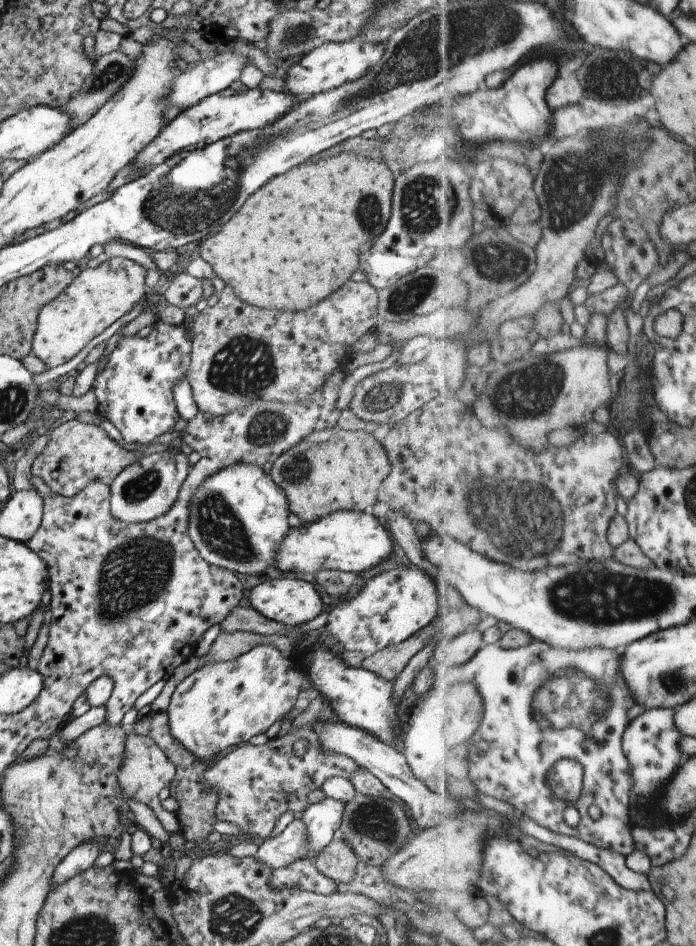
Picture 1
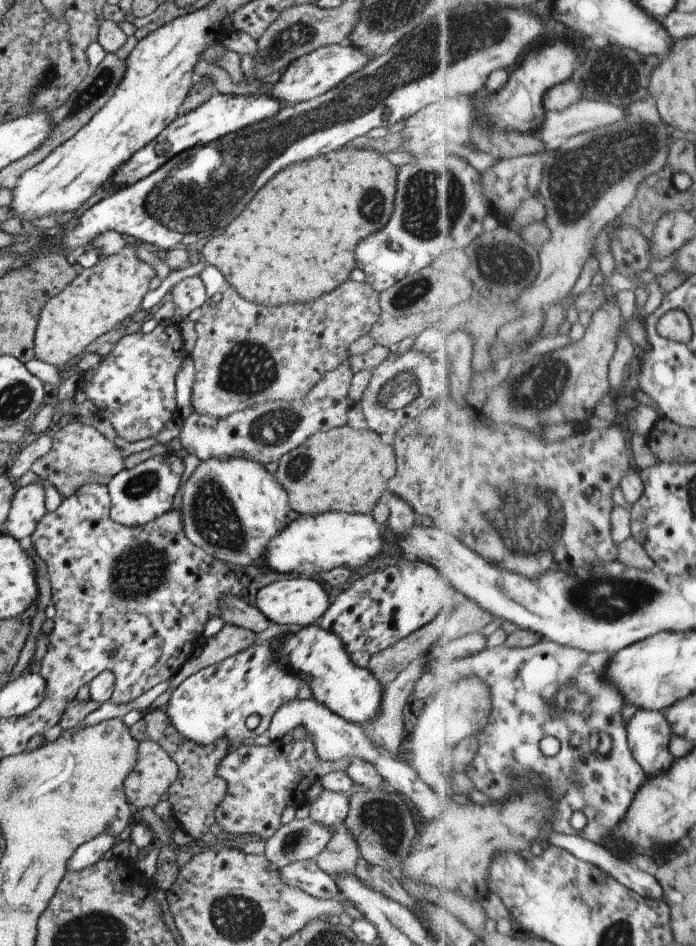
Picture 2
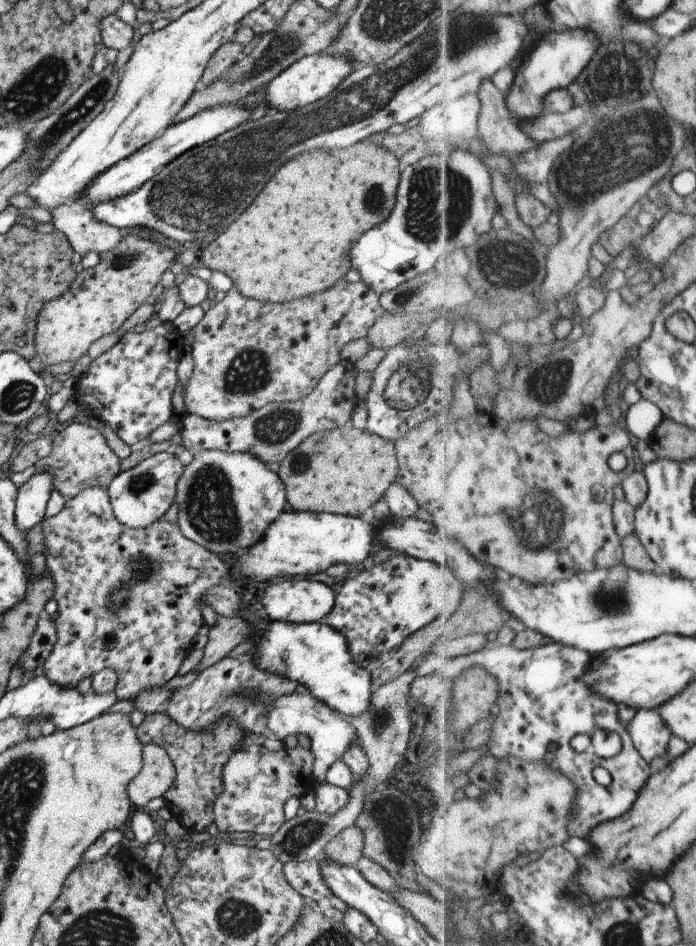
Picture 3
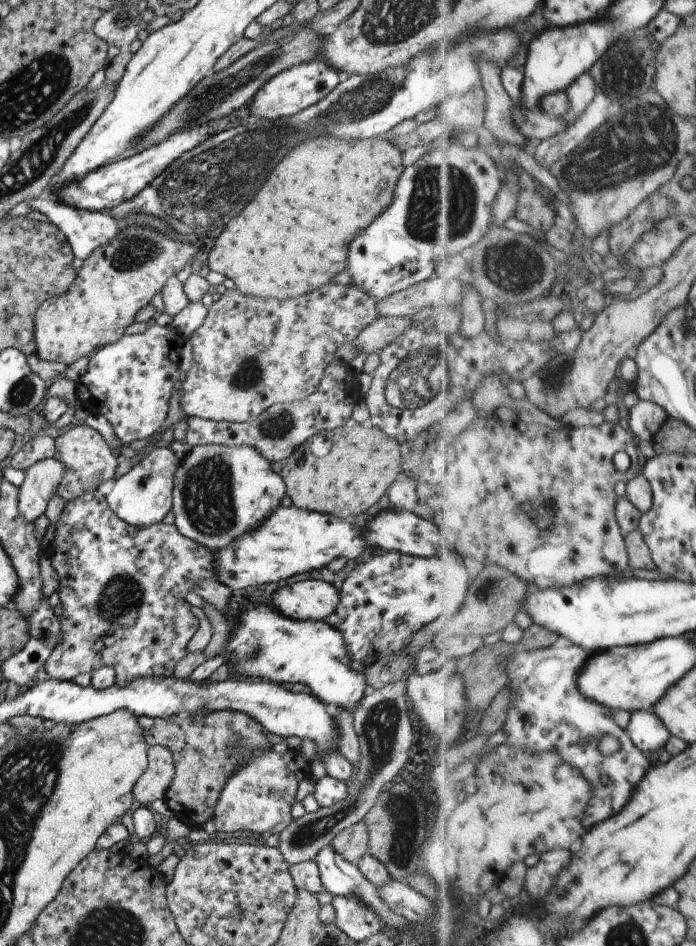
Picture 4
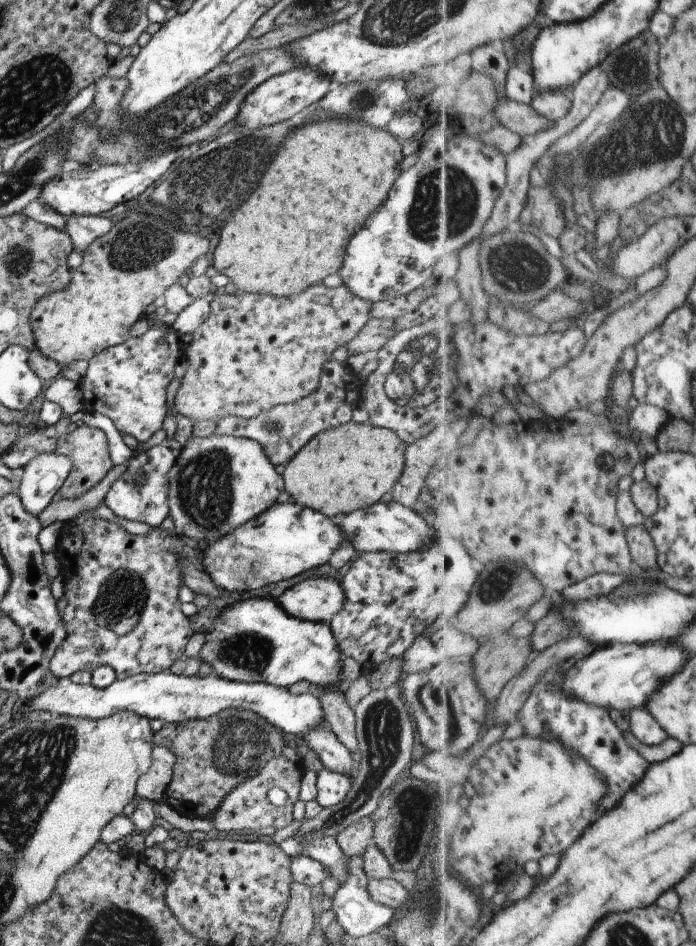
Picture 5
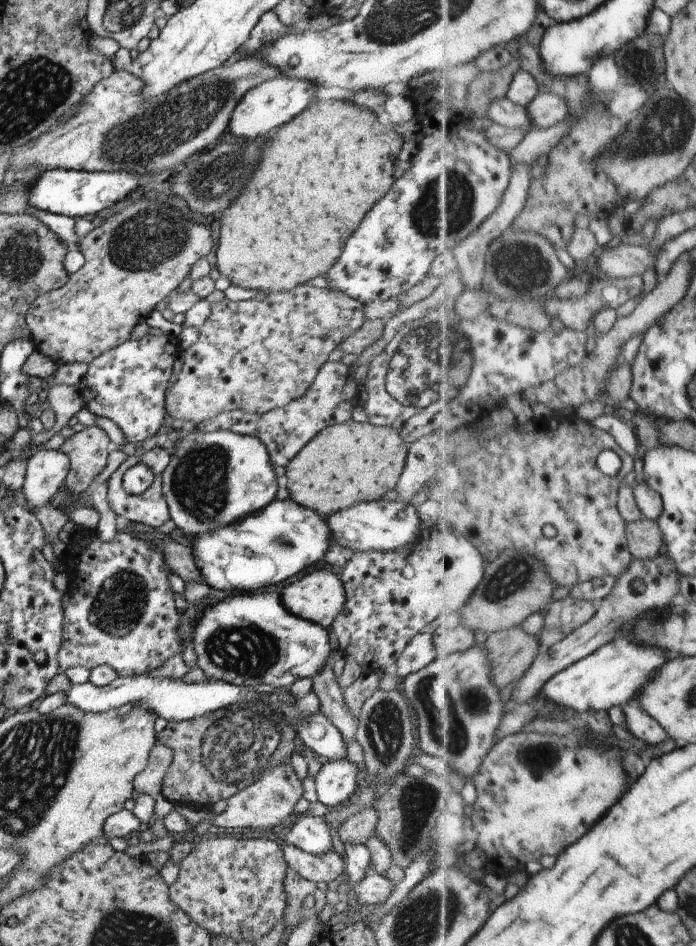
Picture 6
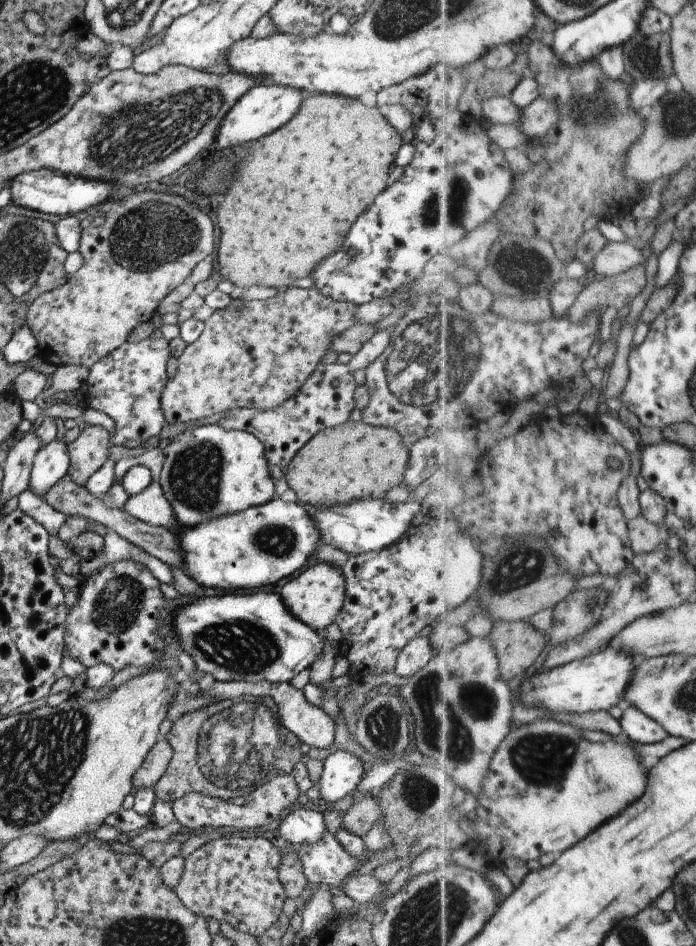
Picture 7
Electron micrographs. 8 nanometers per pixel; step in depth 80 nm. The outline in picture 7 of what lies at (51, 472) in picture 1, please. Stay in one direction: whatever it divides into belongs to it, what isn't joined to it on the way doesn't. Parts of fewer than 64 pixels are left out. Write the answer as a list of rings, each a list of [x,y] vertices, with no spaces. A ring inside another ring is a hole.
[[[90,426],[80,436],[67,444],[70,468],[67,475],[78,486],[86,486],[86,482],[96,471],[109,460],[108,446],[111,436],[102,426]]]

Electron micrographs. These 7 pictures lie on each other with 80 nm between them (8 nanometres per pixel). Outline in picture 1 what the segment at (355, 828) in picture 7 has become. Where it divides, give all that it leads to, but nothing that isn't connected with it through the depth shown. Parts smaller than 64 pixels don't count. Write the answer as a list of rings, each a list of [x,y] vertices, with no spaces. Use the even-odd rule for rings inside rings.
[[[336,837],[314,858],[314,866],[326,878],[334,880],[336,884],[349,883],[355,878],[358,858],[350,844]]]

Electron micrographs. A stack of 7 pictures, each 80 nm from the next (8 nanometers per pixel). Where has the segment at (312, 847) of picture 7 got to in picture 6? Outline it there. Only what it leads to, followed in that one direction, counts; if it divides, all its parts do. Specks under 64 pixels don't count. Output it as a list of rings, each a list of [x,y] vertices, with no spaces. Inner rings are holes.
[[[292,845],[283,847],[283,854],[289,868],[296,870],[302,878],[314,884],[319,882],[334,882],[344,872],[345,859],[335,852],[328,850],[326,854],[308,854]]]

